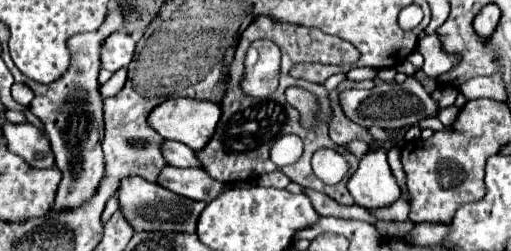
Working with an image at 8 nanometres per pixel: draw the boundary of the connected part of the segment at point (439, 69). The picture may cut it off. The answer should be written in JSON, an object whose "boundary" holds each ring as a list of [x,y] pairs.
{"boundary":[[[429,34],[425,38],[419,40],[417,44],[417,50],[423,54],[425,58],[425,66],[423,66],[423,72],[427,74],[427,78],[435,80],[437,76],[445,74],[447,70],[451,70],[453,66],[457,66],[459,62],[459,56],[457,54],[451,54],[443,48],[443,42],[439,38],[439,34]]]}

